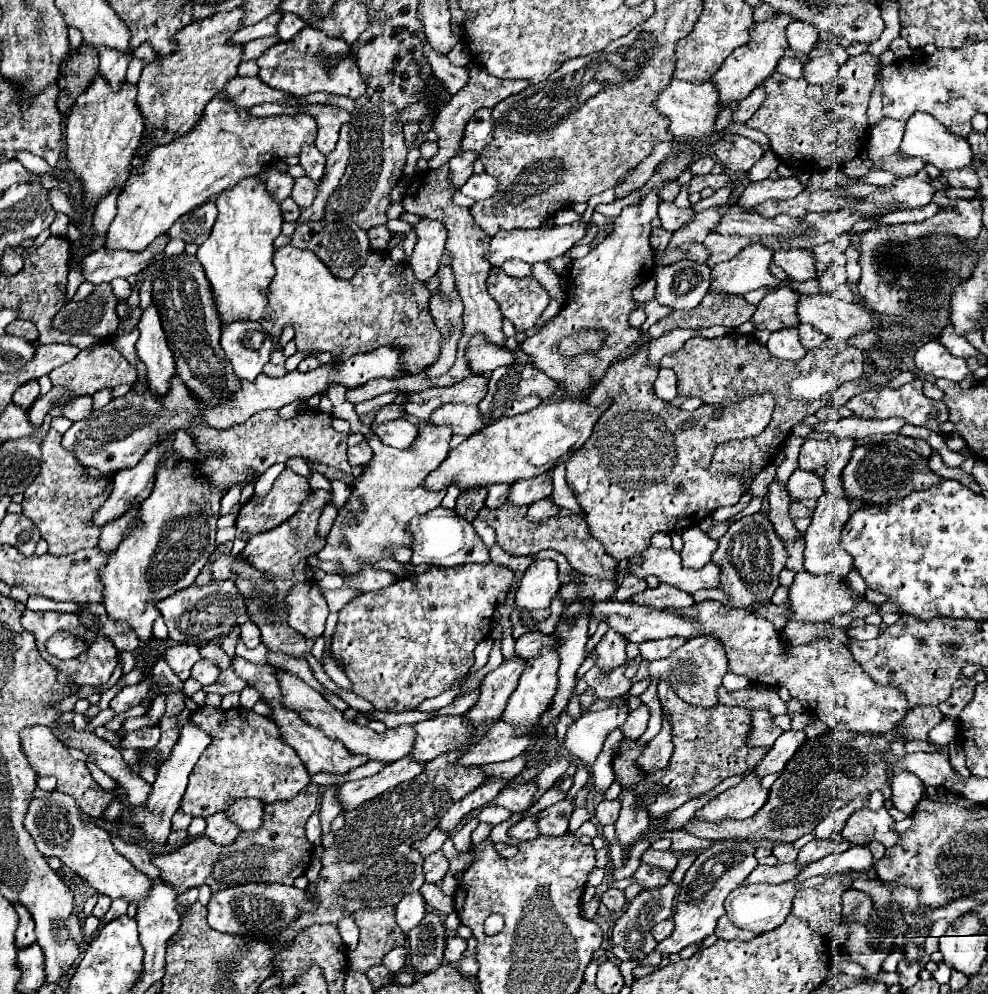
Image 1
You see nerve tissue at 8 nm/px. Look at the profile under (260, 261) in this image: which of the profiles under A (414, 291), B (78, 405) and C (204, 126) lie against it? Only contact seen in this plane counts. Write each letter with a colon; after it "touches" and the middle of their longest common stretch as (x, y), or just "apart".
A: touches (269, 284)
B: apart
C: touches (234, 185)

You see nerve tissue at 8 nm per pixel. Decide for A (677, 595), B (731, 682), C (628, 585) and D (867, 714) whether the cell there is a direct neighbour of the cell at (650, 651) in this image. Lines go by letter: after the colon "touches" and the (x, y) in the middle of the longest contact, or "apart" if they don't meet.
A: apart
B: apart
C: apart
D: touches (664, 638)

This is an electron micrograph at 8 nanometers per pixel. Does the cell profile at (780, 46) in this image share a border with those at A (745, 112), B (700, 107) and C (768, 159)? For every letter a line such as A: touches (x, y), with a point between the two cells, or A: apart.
A: touches (750, 91)
B: touches (717, 93)
C: apart

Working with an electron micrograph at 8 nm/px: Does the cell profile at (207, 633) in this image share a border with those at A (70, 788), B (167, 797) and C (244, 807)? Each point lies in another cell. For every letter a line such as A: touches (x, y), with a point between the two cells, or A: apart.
A: apart
B: apart
C: apart

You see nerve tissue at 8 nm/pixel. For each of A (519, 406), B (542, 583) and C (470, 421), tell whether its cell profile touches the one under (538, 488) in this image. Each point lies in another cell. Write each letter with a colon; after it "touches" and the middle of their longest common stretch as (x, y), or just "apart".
A: apart
B: apart
C: apart

